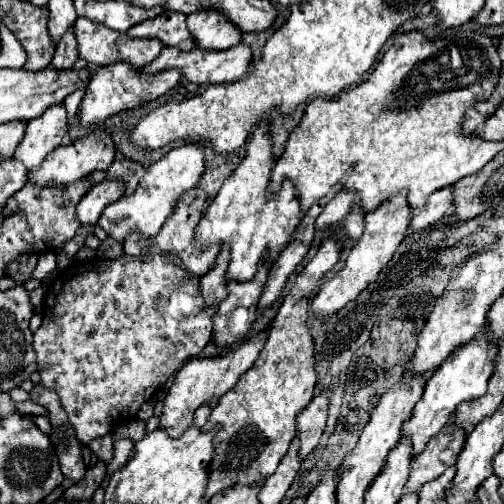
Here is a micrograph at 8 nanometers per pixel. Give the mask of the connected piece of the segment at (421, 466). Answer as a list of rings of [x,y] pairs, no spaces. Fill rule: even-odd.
[[[448,427],[430,439],[426,449],[412,459],[406,491],[418,493],[426,481],[440,477],[448,467],[452,467],[462,451],[464,439],[464,431],[456,429],[454,433],[448,433]]]

